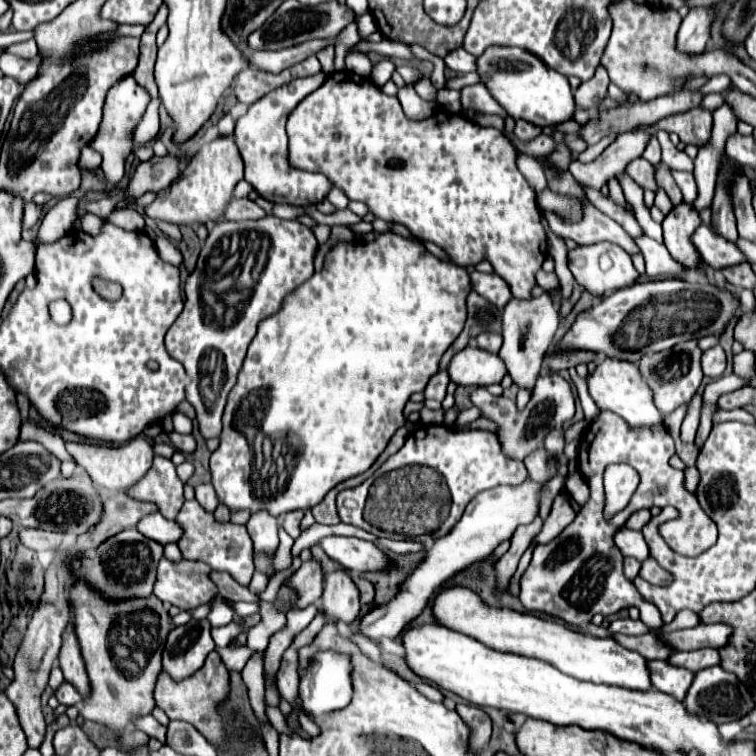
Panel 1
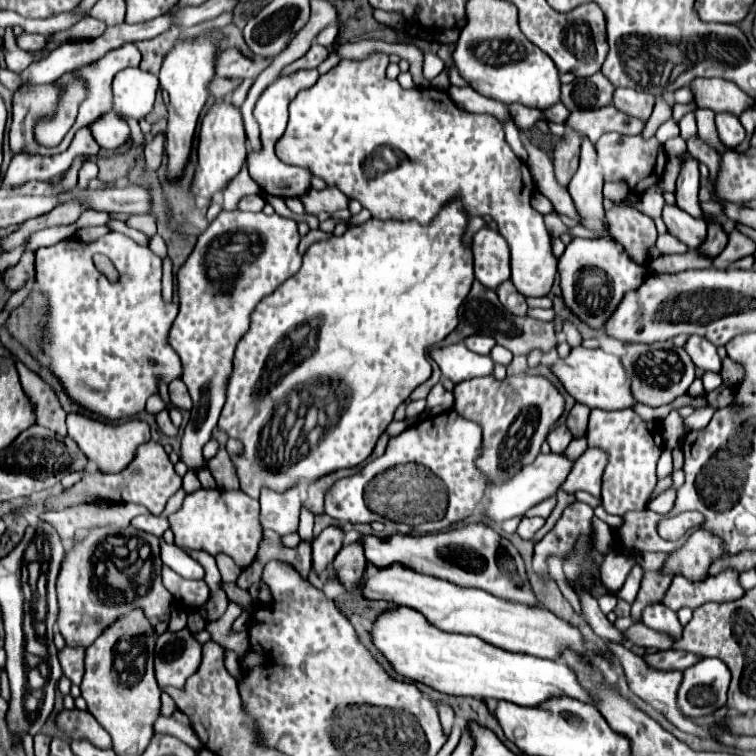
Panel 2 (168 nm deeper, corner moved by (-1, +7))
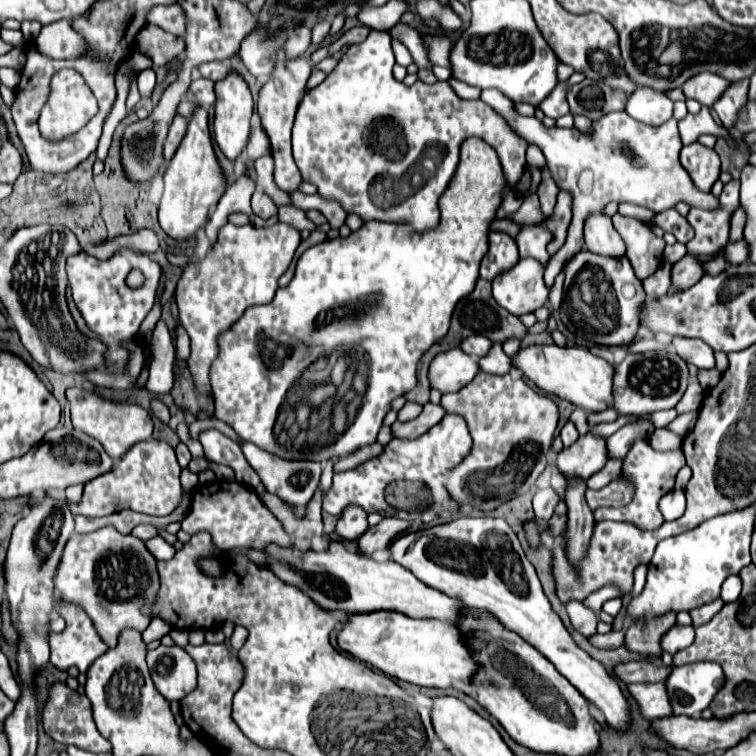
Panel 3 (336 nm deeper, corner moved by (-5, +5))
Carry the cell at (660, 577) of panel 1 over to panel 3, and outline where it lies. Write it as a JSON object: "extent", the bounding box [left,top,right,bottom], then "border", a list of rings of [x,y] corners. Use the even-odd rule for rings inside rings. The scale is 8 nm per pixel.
{"extent":[623,613,675,659],"border":[[[665,613],[661,617],[647,619],[647,621],[635,621],[625,629],[623,647],[645,659],[659,659],[663,653],[661,637],[673,625],[675,625],[675,613],[673,615]]]}

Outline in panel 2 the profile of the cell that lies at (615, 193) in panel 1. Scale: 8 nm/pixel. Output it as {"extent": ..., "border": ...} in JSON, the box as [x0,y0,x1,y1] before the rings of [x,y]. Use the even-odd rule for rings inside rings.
{"extent":[605,201,657,265],"border":[[[623,201],[615,203],[613,209],[607,209],[605,217],[609,219],[615,241],[619,241],[637,263],[645,265],[645,249],[655,245],[657,239],[653,219]]]}

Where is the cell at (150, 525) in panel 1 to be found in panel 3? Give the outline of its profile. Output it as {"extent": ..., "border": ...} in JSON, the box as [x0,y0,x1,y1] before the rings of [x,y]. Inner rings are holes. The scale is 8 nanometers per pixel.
{"extent":[131,525,157,541],"border":[[[137,525],[137,527],[131,531],[131,535],[135,535],[137,539],[147,541],[147,539],[151,539],[151,537],[157,535],[157,529],[155,529],[153,525]]]}

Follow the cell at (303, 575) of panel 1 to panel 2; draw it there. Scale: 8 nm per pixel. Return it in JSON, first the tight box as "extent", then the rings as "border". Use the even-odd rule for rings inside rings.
{"extent":[313,527,343,575],"border":[[[327,527],[319,537],[313,539],[313,571],[319,575],[321,569],[327,569],[343,545],[343,531],[339,527]]]}

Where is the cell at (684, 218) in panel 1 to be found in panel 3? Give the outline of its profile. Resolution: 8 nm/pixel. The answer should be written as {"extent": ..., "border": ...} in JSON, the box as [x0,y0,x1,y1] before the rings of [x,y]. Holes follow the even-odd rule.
{"extent":[681,143,719,191],"border":[[[691,143],[681,149],[681,165],[701,191],[709,191],[719,177],[719,155],[701,143]]]}

